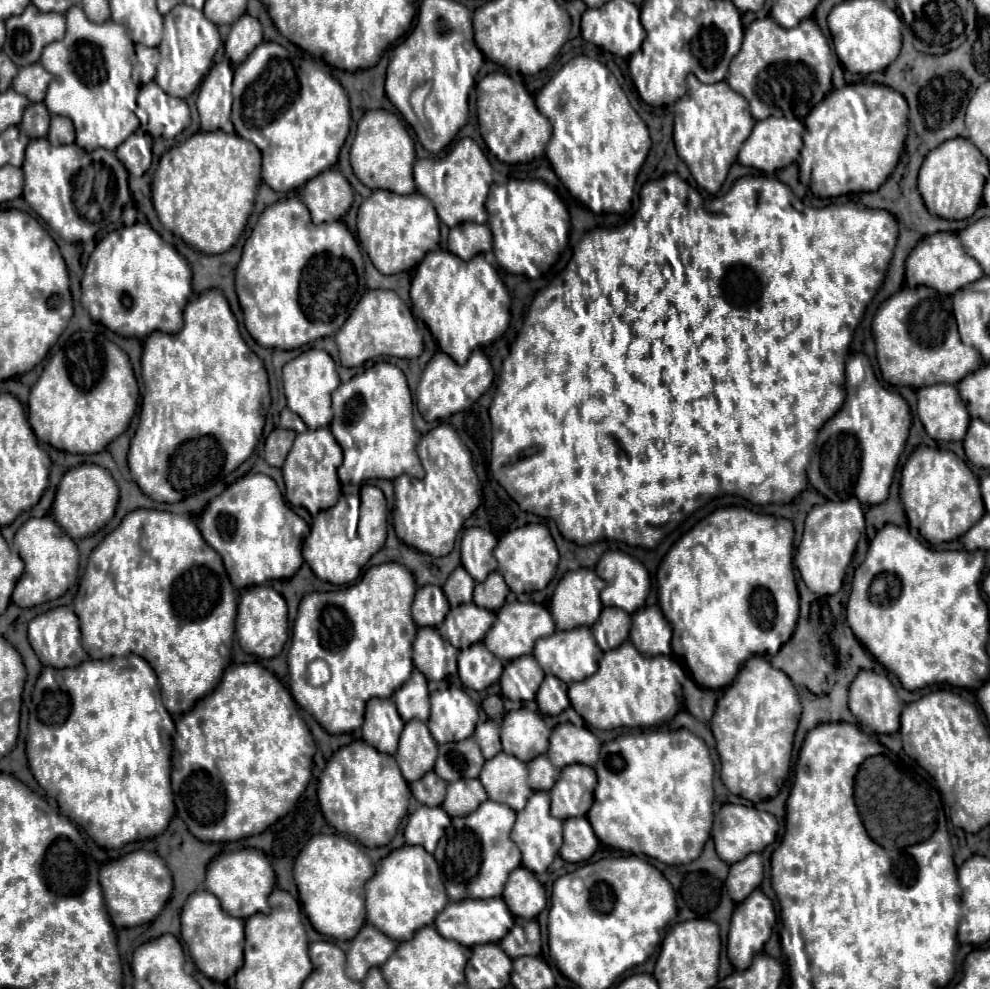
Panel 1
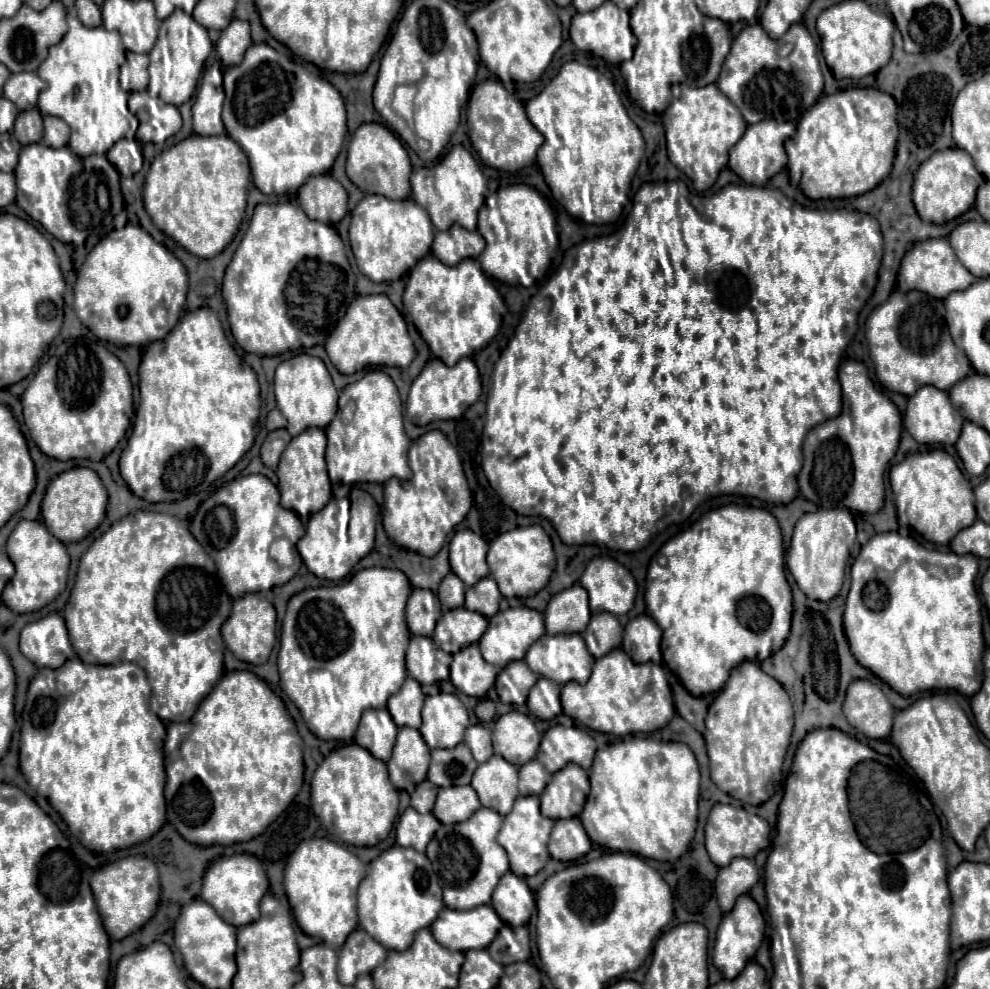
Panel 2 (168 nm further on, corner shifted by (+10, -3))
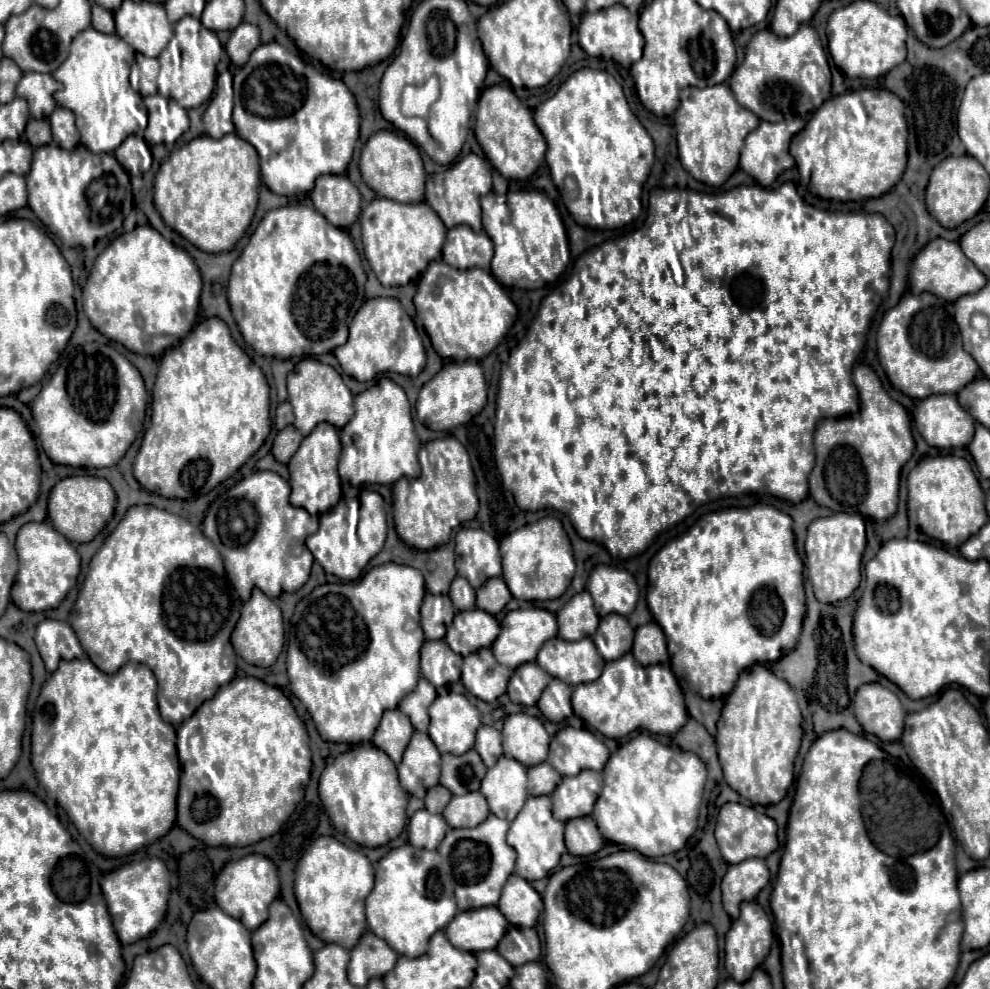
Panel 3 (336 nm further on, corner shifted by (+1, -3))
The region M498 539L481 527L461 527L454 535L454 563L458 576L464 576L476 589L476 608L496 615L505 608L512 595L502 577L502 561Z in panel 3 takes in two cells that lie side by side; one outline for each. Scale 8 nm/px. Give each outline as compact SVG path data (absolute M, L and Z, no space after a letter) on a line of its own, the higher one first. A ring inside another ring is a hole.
M461 527L454 535L454 563L458 576L464 576L473 589L486 580L502 577L498 539L481 527Z
M493 577L476 589L476 608L496 615L505 608L512 595L503 577Z

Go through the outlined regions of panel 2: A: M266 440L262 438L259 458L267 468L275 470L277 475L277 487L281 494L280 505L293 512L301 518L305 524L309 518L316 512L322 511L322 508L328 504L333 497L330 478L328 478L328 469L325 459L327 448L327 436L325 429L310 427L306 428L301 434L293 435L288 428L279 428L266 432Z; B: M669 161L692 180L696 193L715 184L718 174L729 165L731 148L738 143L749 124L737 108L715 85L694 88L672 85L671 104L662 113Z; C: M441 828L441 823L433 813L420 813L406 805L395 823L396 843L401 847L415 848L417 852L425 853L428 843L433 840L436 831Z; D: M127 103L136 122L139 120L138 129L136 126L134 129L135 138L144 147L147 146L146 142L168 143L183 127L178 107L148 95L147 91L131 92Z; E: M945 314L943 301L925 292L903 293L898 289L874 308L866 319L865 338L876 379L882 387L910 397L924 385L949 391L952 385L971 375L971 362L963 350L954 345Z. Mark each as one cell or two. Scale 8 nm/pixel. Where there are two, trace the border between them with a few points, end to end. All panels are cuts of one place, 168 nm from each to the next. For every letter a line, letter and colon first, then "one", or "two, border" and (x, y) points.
A: two, border (293, 435), (281, 453), (275, 469)
B: one
C: one
D: one
E: one

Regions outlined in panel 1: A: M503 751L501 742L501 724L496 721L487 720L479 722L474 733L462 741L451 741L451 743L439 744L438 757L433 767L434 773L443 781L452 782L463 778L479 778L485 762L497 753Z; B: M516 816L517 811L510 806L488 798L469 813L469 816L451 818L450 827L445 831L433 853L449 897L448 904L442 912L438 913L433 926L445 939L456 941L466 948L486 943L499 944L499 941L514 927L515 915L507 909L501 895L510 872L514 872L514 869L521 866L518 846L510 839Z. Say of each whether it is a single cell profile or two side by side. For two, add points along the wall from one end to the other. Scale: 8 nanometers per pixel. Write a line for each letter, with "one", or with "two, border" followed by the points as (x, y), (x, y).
A: two, border (470, 736), (477, 742), (481, 754), (487, 759)
B: two, border (501, 896), (485, 899), (462, 898), (460, 900), (449, 900)

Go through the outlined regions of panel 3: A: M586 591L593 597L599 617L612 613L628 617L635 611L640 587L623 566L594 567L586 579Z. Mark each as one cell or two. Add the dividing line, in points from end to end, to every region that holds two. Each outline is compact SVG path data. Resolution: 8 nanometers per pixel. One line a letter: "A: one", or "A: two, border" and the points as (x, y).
A: one

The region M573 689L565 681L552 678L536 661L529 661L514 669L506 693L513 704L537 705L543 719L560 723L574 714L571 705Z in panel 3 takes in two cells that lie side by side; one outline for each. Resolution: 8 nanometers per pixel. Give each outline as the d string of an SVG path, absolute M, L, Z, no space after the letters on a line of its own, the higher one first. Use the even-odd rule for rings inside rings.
M529 661L514 669L506 693L513 704L535 706L551 680L552 676L539 667L536 661Z
M552 678L536 704L541 717L559 723L570 718L574 714L571 705L573 689L565 681Z

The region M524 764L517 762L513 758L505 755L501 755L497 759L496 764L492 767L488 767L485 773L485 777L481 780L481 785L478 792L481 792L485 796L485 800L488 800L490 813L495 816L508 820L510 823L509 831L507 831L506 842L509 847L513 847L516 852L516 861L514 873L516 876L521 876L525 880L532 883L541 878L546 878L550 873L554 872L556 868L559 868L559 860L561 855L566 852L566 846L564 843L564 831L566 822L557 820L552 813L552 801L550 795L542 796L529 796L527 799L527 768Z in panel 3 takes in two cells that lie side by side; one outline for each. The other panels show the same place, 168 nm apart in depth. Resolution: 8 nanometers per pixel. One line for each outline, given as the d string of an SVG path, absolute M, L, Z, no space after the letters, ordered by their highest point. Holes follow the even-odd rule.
M501 755L496 764L486 770L485 777L481 780L478 790L485 796L485 800L488 800L487 805L489 805L490 813L501 819L508 820L509 823L516 819L517 814L519 814L521 808L524 808L524 804L528 800L527 768L525 767L521 762Z
M550 795L529 796L516 819L510 822L506 842L516 852L514 873L532 883L546 878L559 868L561 855L566 852L564 831L566 822L557 820L552 813Z

